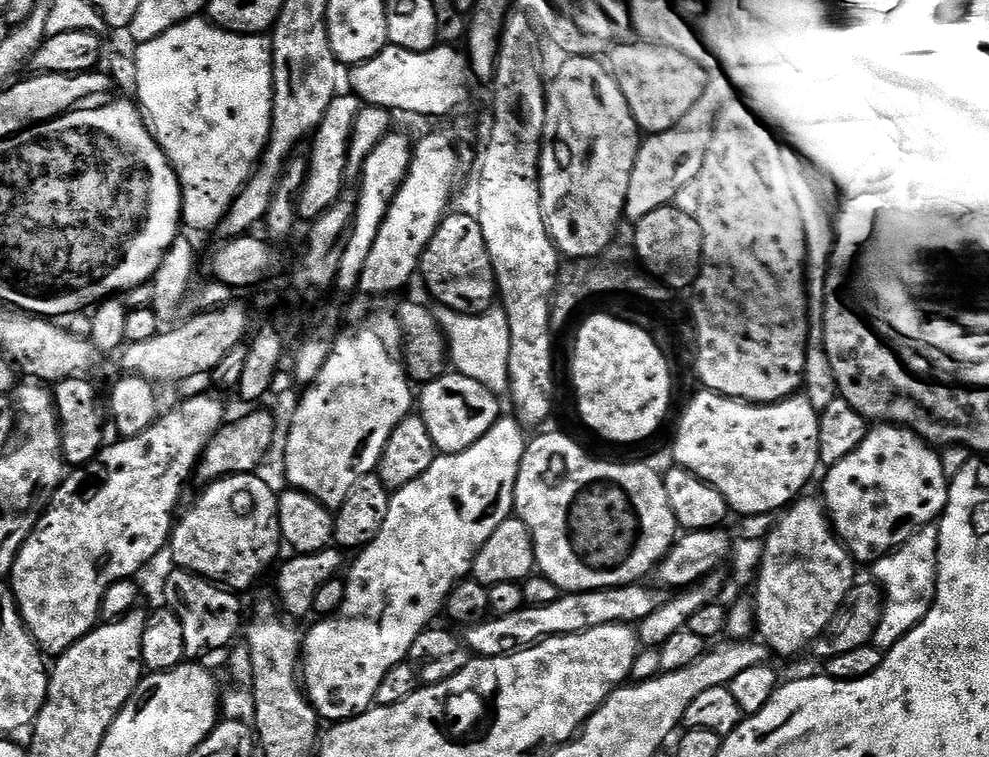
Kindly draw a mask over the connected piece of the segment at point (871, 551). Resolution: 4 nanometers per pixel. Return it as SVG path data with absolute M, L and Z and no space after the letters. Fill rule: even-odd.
M876 426L865 431L864 441L842 462L827 469L824 475L824 500L831 531L844 543L844 548L854 559L872 564L905 544L917 532L925 531L928 524L943 513L950 495L950 488L942 479L940 452L918 439L902 426Z

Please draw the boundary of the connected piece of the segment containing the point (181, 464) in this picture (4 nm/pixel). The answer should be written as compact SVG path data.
M192 396L189 400L184 400L181 404L174 405L165 416L163 413L142 434L138 434L134 438L126 438L125 440L117 439L115 441L116 444L110 445L111 443L109 443L107 446L101 447L94 463L79 465L75 470L69 471L64 479L60 481L60 485L56 487L56 493L49 499L40 521L30 529L23 546L20 547L20 552L16 556L16 561L10 573L12 597L16 599L16 607L20 610L20 616L24 620L24 625L28 628L32 641L40 647L41 653L55 658L64 653L70 646L74 646L74 642L78 642L87 632L91 632L93 628L97 627L100 603L106 594L106 590L110 590L110 586L119 580L132 580L135 577L135 572L143 564L150 563L163 548L165 551L174 527L172 510L176 506L180 490L183 488L187 476L193 473L201 453L204 452L205 445L208 444L210 438L219 428L224 427L225 423L224 404L218 397Z

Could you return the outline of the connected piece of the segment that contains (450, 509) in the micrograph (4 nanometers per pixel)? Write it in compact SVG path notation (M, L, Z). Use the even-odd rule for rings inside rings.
M504 418L497 419L496 423L493 424L492 428L486 433L482 434L482 438L478 442L474 442L474 446L470 446L466 450L462 450L458 454L450 454L449 456L445 456L443 454L437 455L435 459L433 459L432 464L426 471L419 476L418 478L414 478L414 482L410 482L406 486L402 486L401 488L395 489L391 493L390 499L388 501L388 509L386 510L386 518L382 522L382 526L378 530L378 534L374 537L374 539L369 542L366 547L359 549L358 555L360 556L357 558L356 561L351 564L350 567L347 569L348 572L348 581L345 579L342 584L342 595L340 597L340 606L337 608L335 614L333 614L330 618L321 619L319 622L316 622L316 625L313 626L312 629L309 630L308 633L303 633L302 636L302 688L303 691L306 693L306 699L309 704L311 704L312 709L315 710L317 717L321 721L328 720L327 722L339 722L341 720L349 720L351 716L358 716L362 712L368 711L369 708L373 707L372 699L374 698L374 694L378 694L378 685L381 684L382 678L386 678L386 674L390 674L390 670L394 666L398 666L399 664L405 663L408 659L408 651L410 650L410 646L414 646L414 642L422 635L423 632L427 632L429 628L433 627L434 621L432 620L437 615L438 617L443 613L444 604L448 600L448 595L451 594L453 588L456 587L457 584L461 583L471 573L472 570L472 559L476 557L478 554L478 550L484 545L486 542L486 538L490 538L490 534L494 534L494 530L497 526L500 525L500 521L502 519L502 513L500 513L500 499L505 499L506 496L506 489L511 485L512 481L516 479L516 467L519 466L520 460L524 456L526 444L525 441L520 441L520 438L517 432L510 426L508 426L507 422L504 421Z

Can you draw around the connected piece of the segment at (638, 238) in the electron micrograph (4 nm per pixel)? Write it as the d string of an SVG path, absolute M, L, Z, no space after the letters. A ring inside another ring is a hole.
M675 206L659 208L654 214L646 214L635 225L636 233L632 236L632 244L636 247L635 259L639 267L651 279L659 282L669 290L687 289L700 271L700 227L695 215L683 212Z

